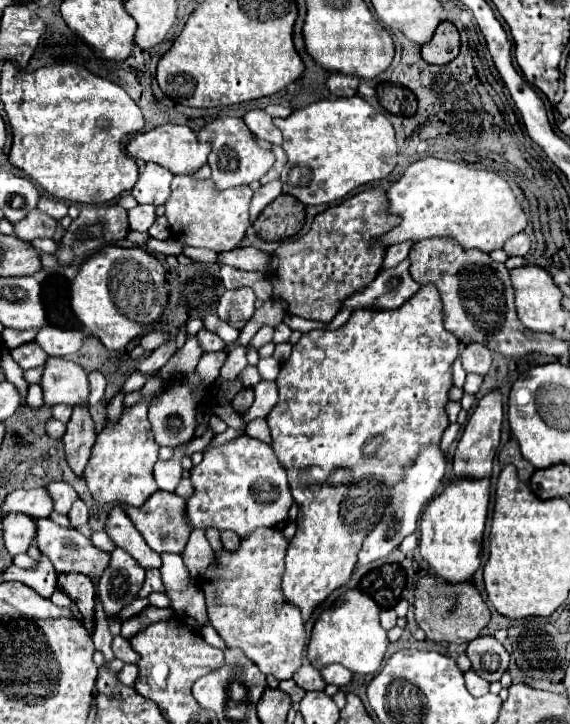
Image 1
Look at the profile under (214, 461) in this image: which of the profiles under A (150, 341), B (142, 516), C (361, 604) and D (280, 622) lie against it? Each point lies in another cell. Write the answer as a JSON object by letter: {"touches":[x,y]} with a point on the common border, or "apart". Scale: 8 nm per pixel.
{"A":"apart","B":{"touches":[183,516]},"C":"apart","D":{"touches":[256,530]}}

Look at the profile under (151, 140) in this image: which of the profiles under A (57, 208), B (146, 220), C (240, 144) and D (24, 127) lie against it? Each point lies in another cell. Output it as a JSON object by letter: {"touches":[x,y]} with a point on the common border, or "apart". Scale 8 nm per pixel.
{"A":"apart","B":"apart","C":{"touches":[209,153]},"D":{"touches":[126,141]}}

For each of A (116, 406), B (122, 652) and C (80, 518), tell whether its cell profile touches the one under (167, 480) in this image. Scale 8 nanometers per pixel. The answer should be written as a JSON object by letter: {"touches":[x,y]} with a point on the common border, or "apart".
{"A":"apart","B":"apart","C":"apart"}

